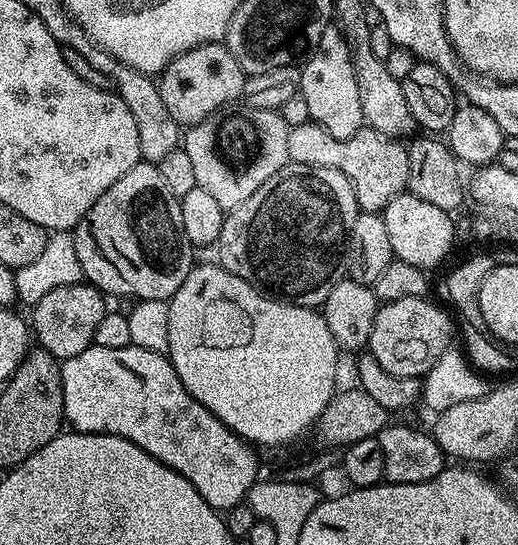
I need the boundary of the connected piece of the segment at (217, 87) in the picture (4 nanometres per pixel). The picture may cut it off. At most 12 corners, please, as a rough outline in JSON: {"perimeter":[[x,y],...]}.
{"perimeter":[[223,43],[196,45],[160,74],[178,126],[198,125],[244,94]]}

